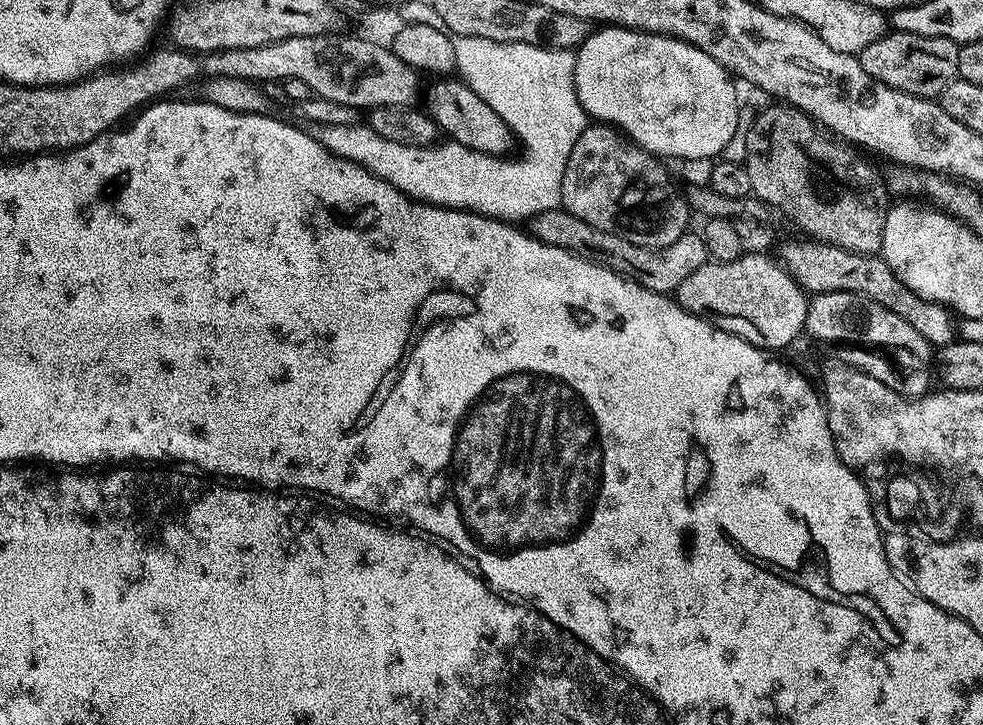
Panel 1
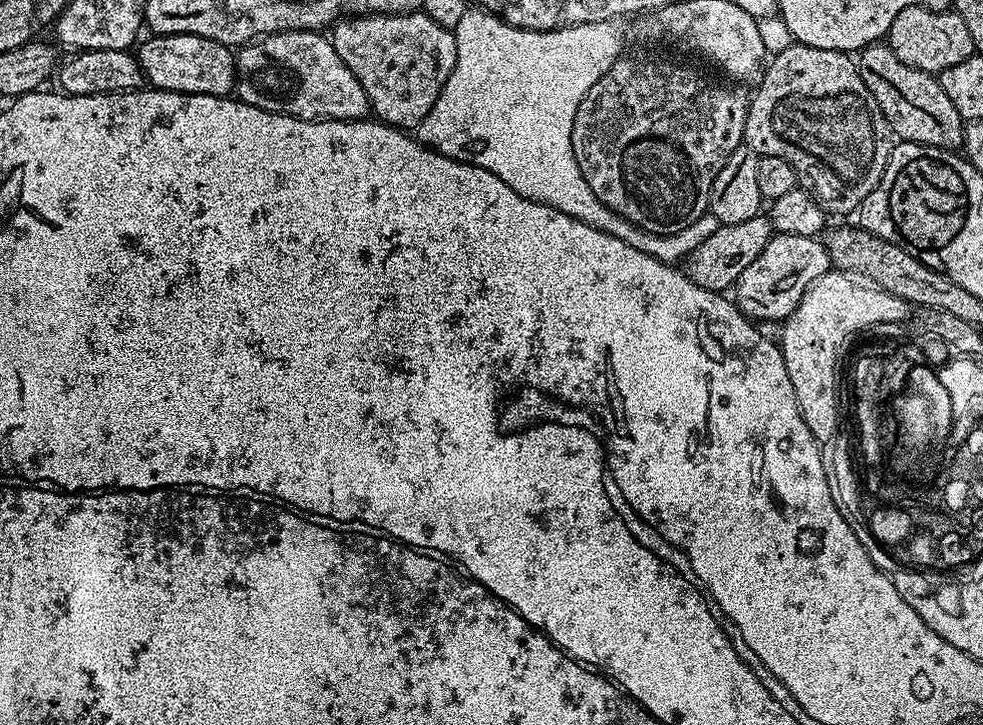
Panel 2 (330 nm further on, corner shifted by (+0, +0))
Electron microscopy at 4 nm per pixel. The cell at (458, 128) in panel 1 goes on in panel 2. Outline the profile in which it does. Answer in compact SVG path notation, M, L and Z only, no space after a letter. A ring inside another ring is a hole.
M422 10L341 18L332 25L330 39L338 58L350 66L350 74L366 90L371 115L401 130L415 130L430 114L456 61L455 31L438 26Z

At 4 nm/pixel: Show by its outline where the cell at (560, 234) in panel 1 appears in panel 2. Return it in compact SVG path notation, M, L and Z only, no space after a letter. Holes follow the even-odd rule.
M764 214L750 218L747 222L721 224L718 230L714 230L714 234L710 234L710 238L706 238L706 242L702 242L702 246L688 255L686 275L706 290L723 293L731 289L742 270L746 270L746 266L750 266L750 262L754 262L762 250L766 250L766 242L770 242L773 235L772 222Z

